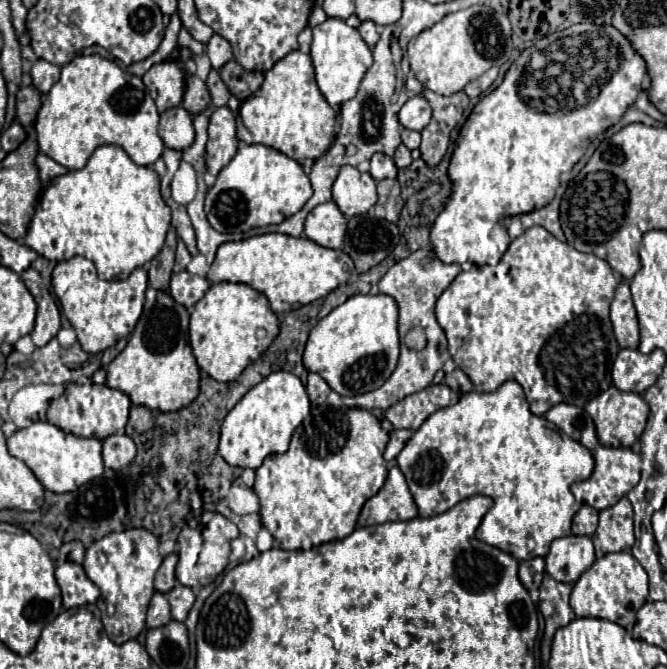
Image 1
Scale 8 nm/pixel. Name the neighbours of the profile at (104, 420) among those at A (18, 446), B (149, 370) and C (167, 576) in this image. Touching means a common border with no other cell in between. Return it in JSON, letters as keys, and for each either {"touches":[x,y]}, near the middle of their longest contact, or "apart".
{"A":{"touches":[70,432]},"B":{"touches":[118,390]},"C":"apart"}

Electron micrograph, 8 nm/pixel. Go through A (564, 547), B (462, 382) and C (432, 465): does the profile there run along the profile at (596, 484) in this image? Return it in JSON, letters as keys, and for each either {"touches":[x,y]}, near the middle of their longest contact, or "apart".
{"A":"apart","B":"apart","C":{"touches":[582,480]}}

